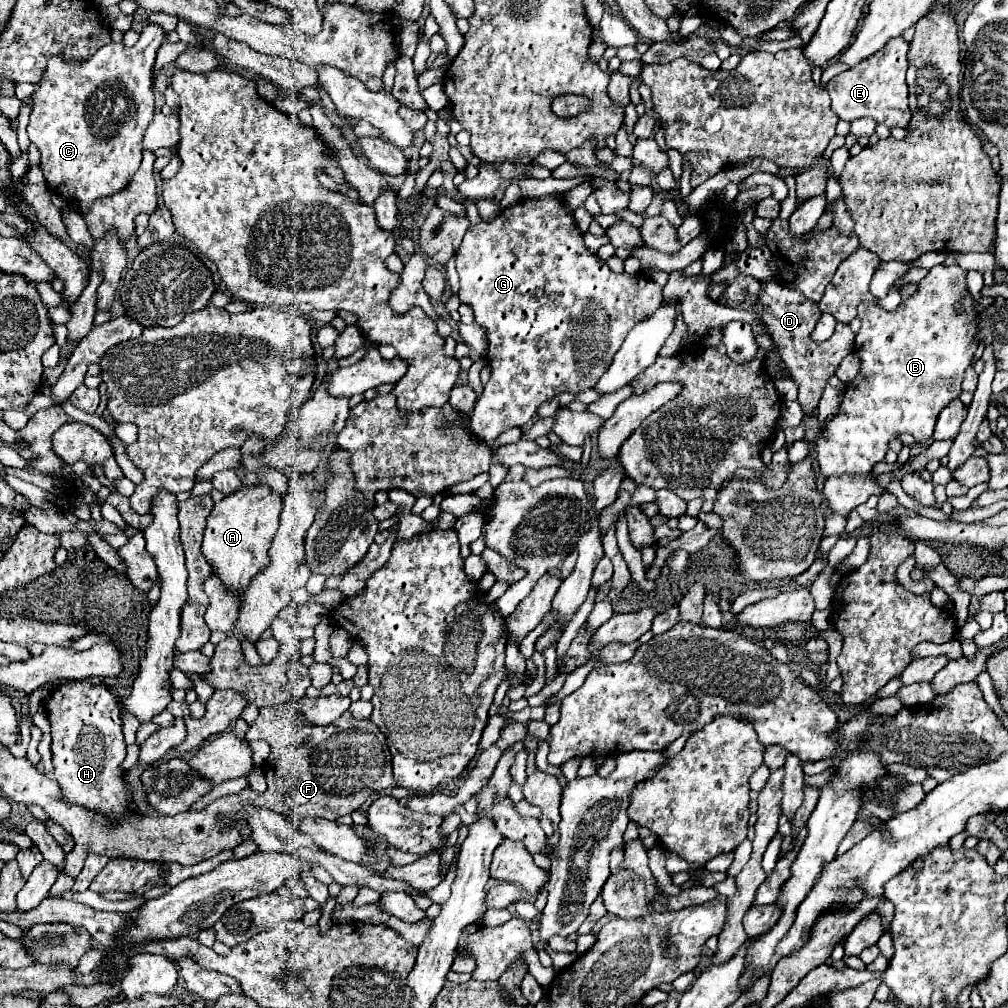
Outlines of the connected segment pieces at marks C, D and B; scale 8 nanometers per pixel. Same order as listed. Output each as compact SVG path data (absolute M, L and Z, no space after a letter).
M148 24L140 32L140 40L132 48L110 42L84 64L70 66L56 56L48 62L44 80L34 92L28 136L42 152L40 168L44 172L48 188L58 196L64 196L68 204L72 204L80 212L80 216L86 216L96 200L124 190L140 166L142 134L152 122L156 108L152 92L152 66L156 60L156 50L160 48L164 36L166 32L160 26Z
M776 280L762 282L754 308L760 314L762 322L768 326L768 332L780 350L780 358L784 360L784 364L794 376L794 382L798 384L798 390L800 390L798 402L802 410L806 414L812 412L820 402L820 396L822 396L824 386L828 384L828 378L836 372L840 362L854 350L854 332L850 330L848 324L838 322L834 334L826 342L820 342L820 344L812 342L810 334L820 318L818 304L808 304L808 300L800 296L800 292L792 292L792 288L788 290Z
M944 264L934 266L934 268L918 282L916 294L910 296L910 298L906 298L904 302L900 302L900 306L898 306L896 310L892 310L892 312L886 312L884 308L878 308L876 302L862 302L862 304L858 306L858 318L862 320L862 328L860 328L860 332L856 334L856 354L860 356L862 364L860 364L858 376L848 384L848 390L846 390L846 394L844 394L844 400L840 405L838 414L836 414L836 416L832 418L832 422L828 424L828 436L826 436L826 438L820 436L818 442L816 442L816 450L818 450L818 458L816 458L816 460L818 460L818 464L820 464L820 474L822 474L822 476L828 478L828 476L840 476L840 474L848 474L848 472L854 472L854 474L868 474L868 472L872 472L874 464L884 460L886 450L888 450L888 442L890 442L892 438L898 438L898 436L904 434L904 432L912 434L918 444L924 444L924 442L928 442L928 440L932 438L940 410L946 408L946 406L948 406L954 398L958 398L960 392L962 392L960 384L962 384L964 372L966 372L966 368L972 364L972 356L974 356L974 352L976 352L976 348L978 348L978 342L974 340L974 336L976 336L978 330L980 330L980 326L978 326L978 314L980 314L980 312L978 312L978 308L976 308L976 300L970 296L968 286L966 286L966 272L964 272L960 266L956 266L956 264L954 264L954 266L944 266Z

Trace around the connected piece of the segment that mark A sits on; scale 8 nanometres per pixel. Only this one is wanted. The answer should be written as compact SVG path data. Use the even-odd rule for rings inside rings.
M266 484L242 486L236 492L224 496L222 502L214 504L204 530L202 552L212 564L214 574L220 576L230 590L236 590L238 594L244 592L244 588L248 588L248 580L252 580L252 576L264 568L262 564L268 562L268 544L276 534L280 510L280 494L276 494Z

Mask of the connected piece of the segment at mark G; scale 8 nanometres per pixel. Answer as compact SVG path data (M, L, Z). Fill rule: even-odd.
M540 196L540 198L524 198L520 202L516 202L514 206L502 210L494 220L486 222L486 220L480 220L476 226L468 228L460 248L458 248L458 254L456 254L456 270L460 274L460 302L462 304L468 304L472 306L474 310L474 316L476 316L476 322L480 326L486 328L488 332L488 362L490 362L490 368L492 368L492 376L488 380L488 384L484 386L484 394L482 398L476 400L476 406L474 406L474 414L472 414L472 434L478 438L478 440L484 440L484 442L492 442L496 440L502 432L510 430L510 428L516 428L516 426L524 426L538 410L538 406L548 400L548 398L554 398L556 394L560 392L572 392L572 394L578 394L582 390L588 390L588 388L594 388L596 382L602 378L602 374L608 370L608 366L612 364L612 358L614 354L620 350L626 334L632 330L634 324L638 324L640 320L644 320L644 316L652 314L656 308L661 306L663 295L662 288L650 280L648 274L614 274L606 262L602 262L598 258L598 252L596 250L588 250L584 246L584 234L580 232L580 228L576 226L574 222L574 216L572 216L572 210L564 204L564 198L562 196Z

